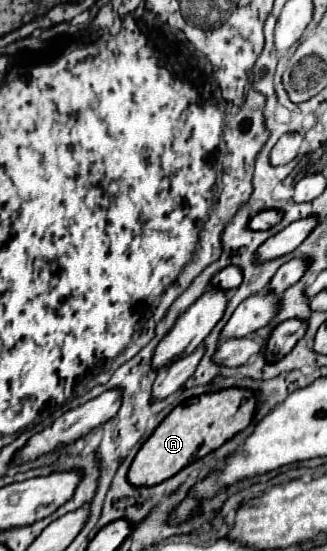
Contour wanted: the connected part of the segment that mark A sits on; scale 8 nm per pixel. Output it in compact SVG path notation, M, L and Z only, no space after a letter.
M236 387L222 389L218 393L206 393L198 399L192 399L188 405L178 405L136 453L128 469L128 483L134 487L152 487L174 477L188 463L202 459L222 443L232 439L236 433L246 429L252 421L254 409L256 403L252 399L252 391Z

